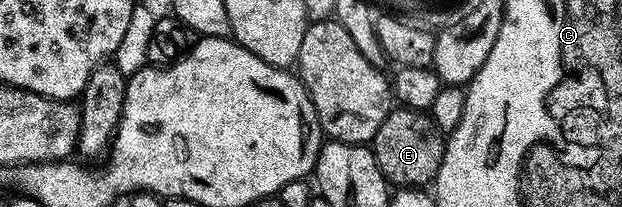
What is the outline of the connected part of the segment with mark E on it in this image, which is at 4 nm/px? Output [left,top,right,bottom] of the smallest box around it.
[371,106,446,188]

